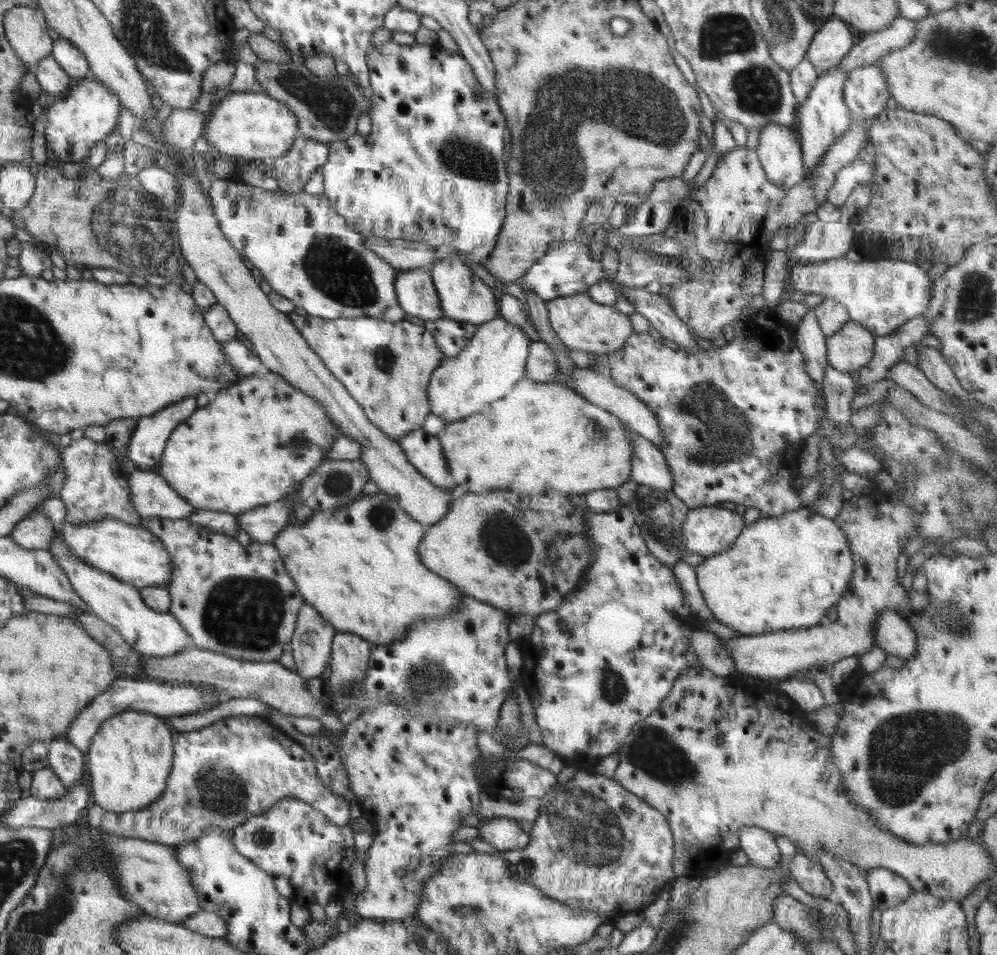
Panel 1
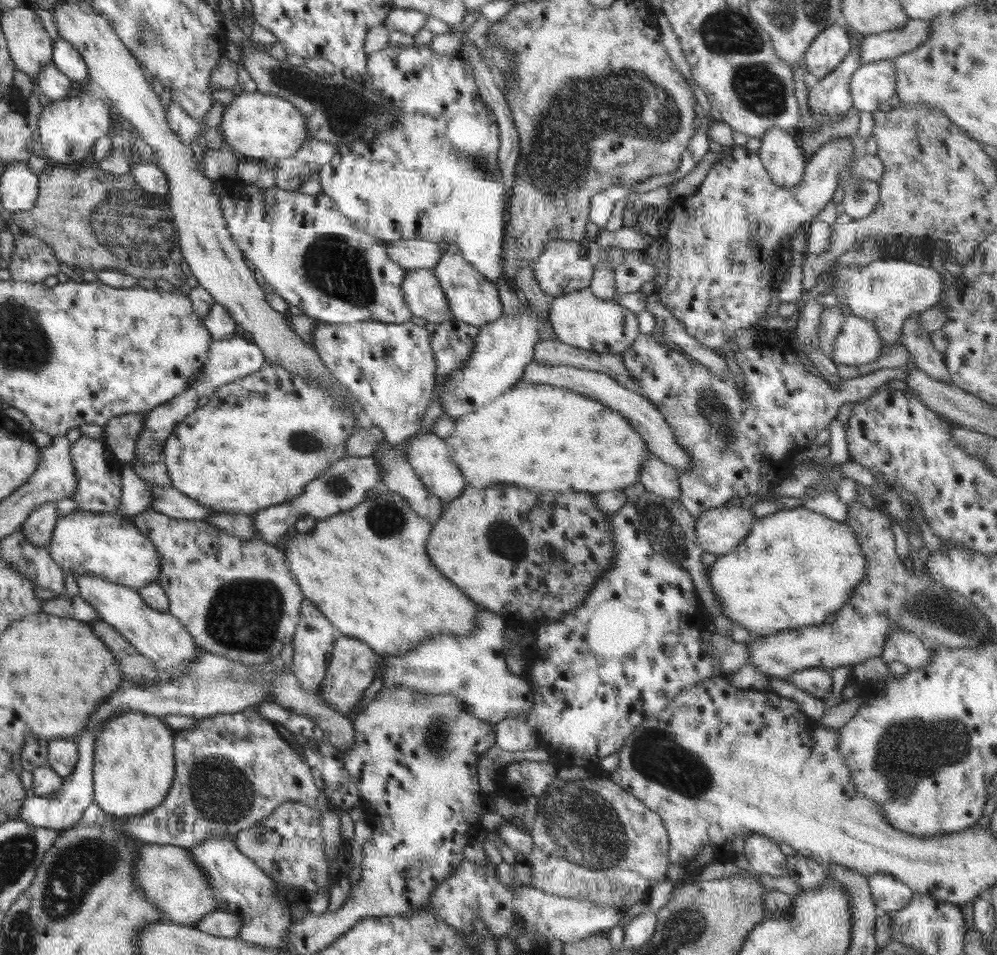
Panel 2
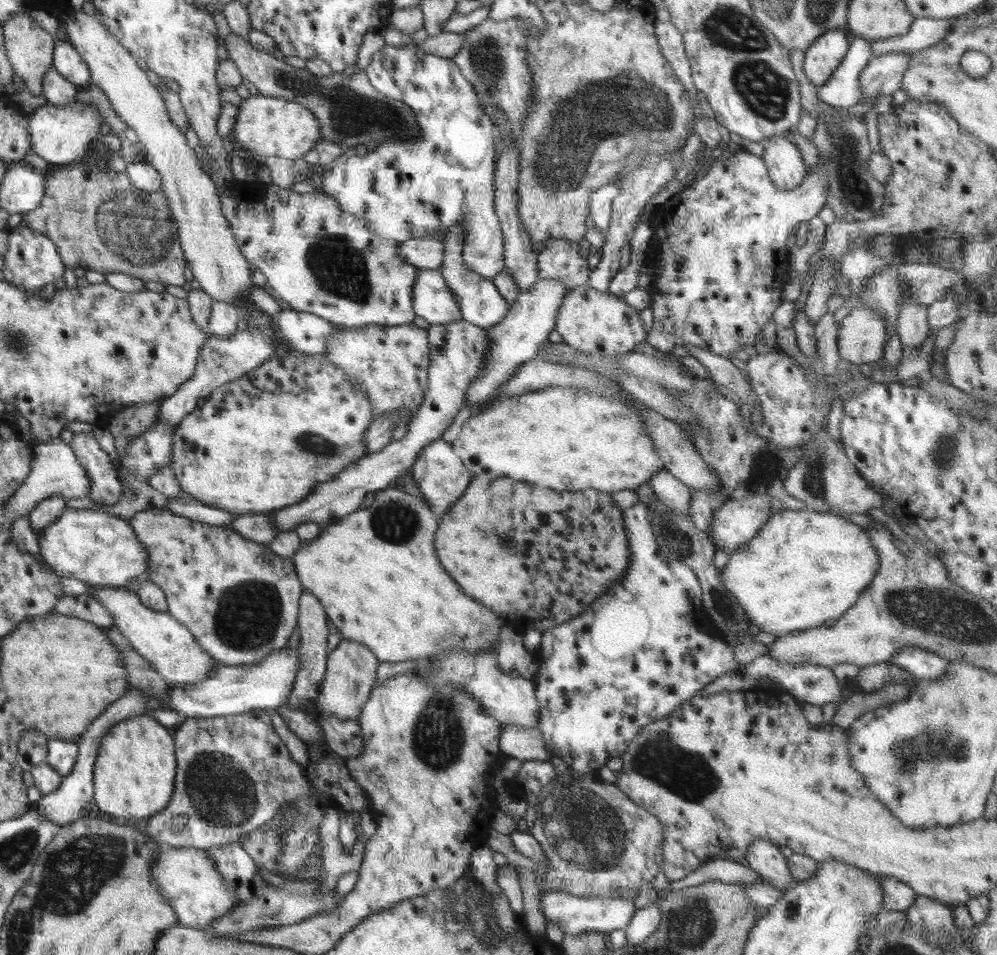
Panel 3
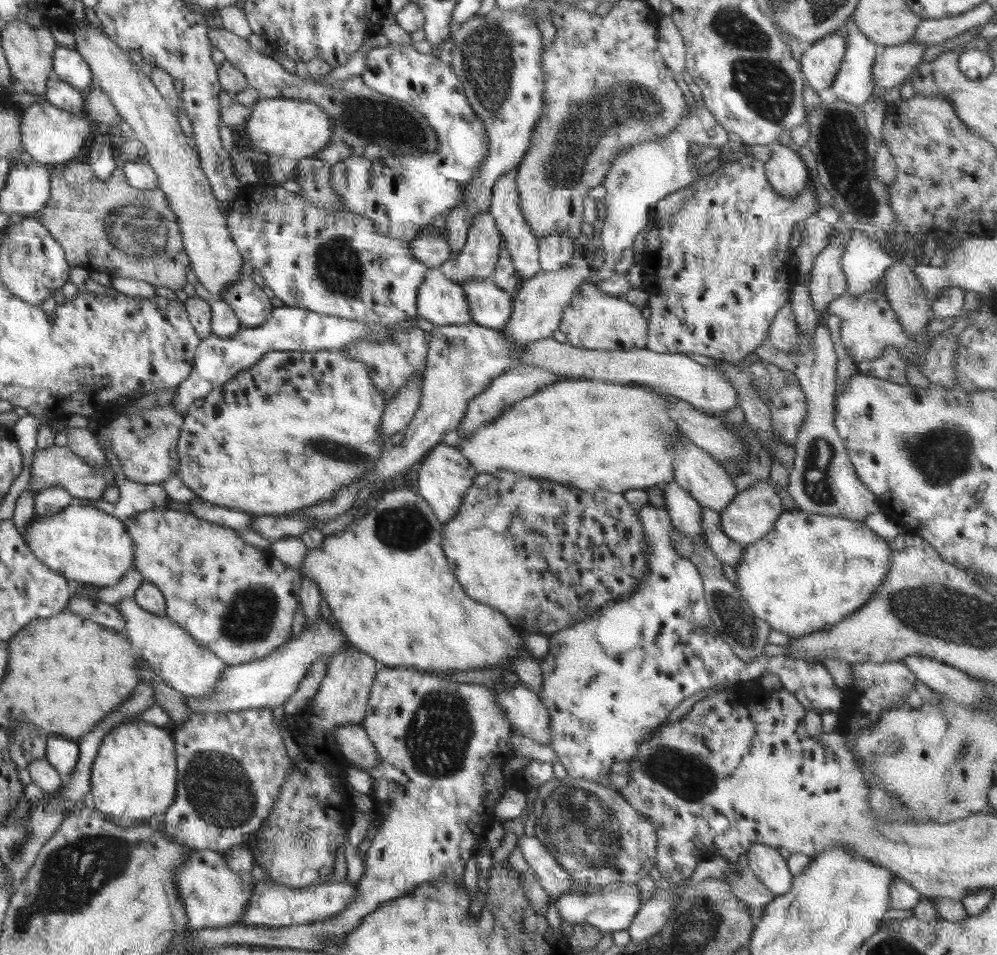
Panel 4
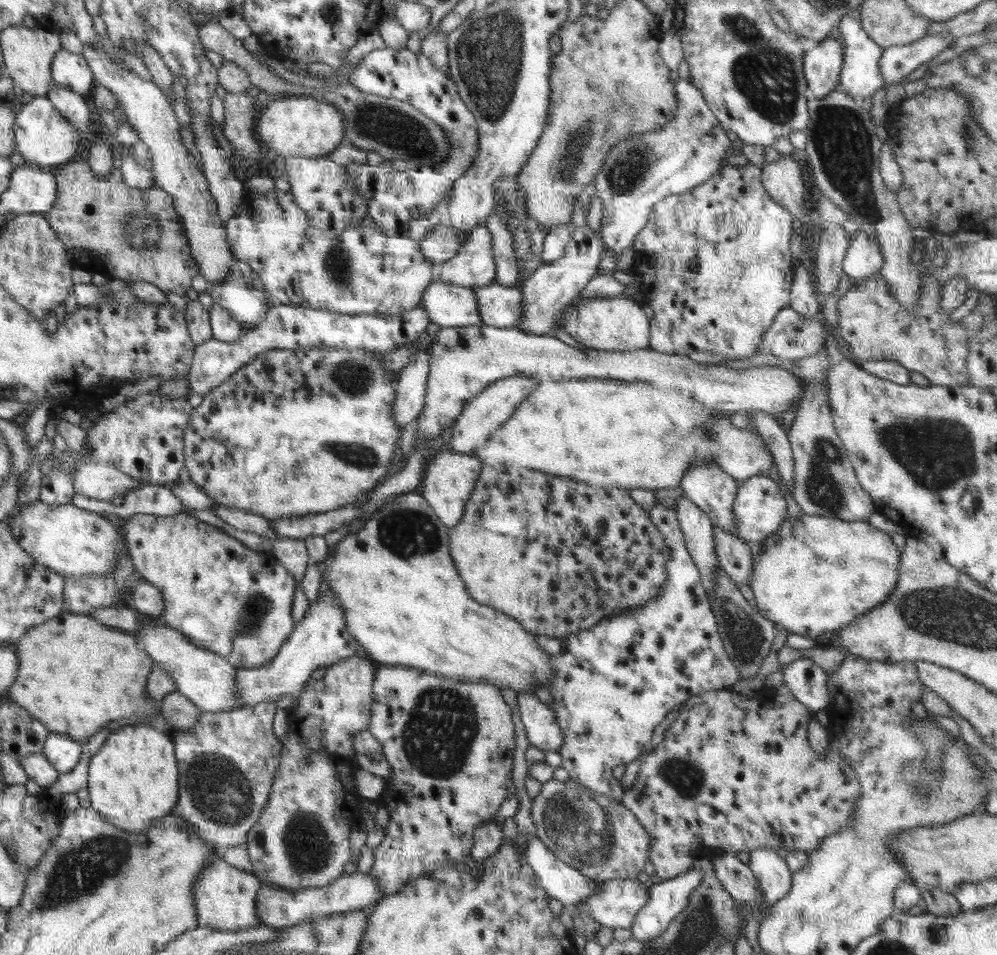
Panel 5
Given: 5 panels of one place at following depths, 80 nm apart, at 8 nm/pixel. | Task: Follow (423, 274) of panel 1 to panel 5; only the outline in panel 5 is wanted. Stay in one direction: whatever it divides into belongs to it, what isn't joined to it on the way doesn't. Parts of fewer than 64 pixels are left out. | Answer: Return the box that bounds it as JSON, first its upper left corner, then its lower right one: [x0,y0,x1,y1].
[420,278,480,327]

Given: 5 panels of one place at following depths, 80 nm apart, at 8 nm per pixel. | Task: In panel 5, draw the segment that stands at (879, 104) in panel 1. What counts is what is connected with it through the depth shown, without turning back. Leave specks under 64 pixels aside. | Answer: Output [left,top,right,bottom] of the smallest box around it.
[879,32,954,84]

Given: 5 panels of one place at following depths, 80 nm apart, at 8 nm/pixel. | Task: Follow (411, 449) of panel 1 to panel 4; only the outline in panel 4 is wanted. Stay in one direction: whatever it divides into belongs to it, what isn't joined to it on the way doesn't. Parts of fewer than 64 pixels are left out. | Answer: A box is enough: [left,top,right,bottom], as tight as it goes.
[416,442,478,524]

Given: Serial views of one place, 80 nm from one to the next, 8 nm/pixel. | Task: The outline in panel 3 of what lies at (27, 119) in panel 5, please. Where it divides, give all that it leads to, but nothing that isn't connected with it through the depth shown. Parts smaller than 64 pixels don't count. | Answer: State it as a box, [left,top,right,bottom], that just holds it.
[28,101,100,164]

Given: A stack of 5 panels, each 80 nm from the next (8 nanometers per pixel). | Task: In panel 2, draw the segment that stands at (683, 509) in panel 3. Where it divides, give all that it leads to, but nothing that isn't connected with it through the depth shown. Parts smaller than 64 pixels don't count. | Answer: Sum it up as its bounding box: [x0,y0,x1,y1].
[637,453,680,502]

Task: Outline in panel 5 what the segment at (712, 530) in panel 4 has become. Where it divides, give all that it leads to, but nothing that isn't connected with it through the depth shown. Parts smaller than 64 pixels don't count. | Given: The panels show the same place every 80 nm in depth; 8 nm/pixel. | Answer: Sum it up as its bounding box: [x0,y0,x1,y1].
[713,524,753,585]

